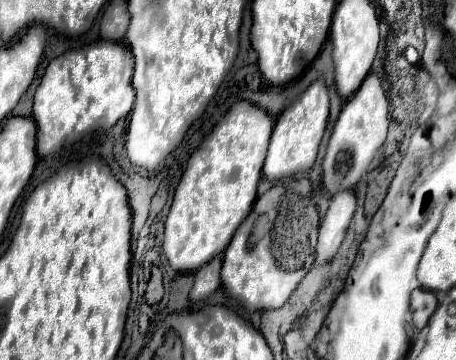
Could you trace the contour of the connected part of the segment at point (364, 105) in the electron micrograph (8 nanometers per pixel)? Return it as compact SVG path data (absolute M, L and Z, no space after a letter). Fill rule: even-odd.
M368 74L366 80L362 82L362 86L358 88L358 92L344 104L344 108L336 120L336 126L332 130L328 148L326 148L326 156L322 162L322 168L324 168L322 184L330 196L334 192L352 190L360 182L360 178L368 170L370 162L374 160L378 148L386 140L388 124L390 124L390 116L388 116L386 92L380 84L380 78L376 74Z

